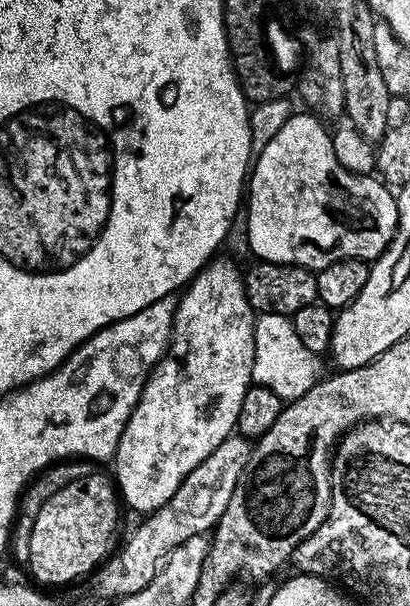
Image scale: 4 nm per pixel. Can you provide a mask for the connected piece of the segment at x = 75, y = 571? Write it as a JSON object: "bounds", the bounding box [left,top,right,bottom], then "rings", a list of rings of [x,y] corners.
{"bounds":[26,472,122,586],"rings":[[[90,472],[85,478],[74,480],[66,484],[66,488],[54,492],[50,500],[41,504],[30,532],[30,556],[26,566],[27,569],[32,569],[33,576],[37,578],[35,581],[45,582],[48,586],[60,586],[63,582],[72,582],[75,578],[82,577],[83,574],[91,575],[113,549],[112,537],[115,536],[116,525],[120,522],[120,510],[122,511],[122,502],[118,497],[118,487],[109,475],[107,478],[104,474]]]}

